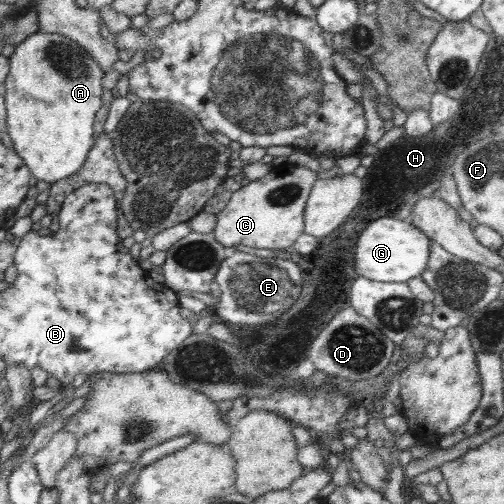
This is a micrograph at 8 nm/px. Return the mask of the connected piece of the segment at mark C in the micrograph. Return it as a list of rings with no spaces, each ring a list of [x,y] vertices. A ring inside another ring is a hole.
[[[300,165],[273,167],[267,176],[250,182],[235,192],[224,210],[216,215],[216,241],[225,248],[252,246],[253,248],[286,249],[304,233],[304,210],[317,173]]]

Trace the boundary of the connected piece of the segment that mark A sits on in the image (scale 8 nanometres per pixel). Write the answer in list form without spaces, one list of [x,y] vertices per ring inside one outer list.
[[[32,33],[16,45],[10,59],[10,72],[4,82],[4,100],[7,110],[7,133],[13,142],[13,149],[31,172],[33,181],[48,182],[52,185],[76,174],[95,143],[94,118],[102,108],[102,78],[105,72],[86,50],[67,36]]]

